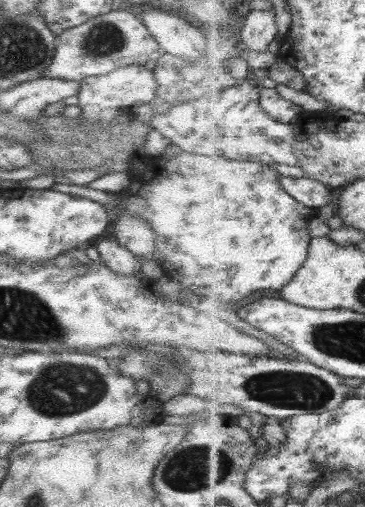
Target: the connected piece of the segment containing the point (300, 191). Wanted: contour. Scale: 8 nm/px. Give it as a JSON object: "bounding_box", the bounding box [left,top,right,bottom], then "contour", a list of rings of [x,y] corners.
{"bounding_box":[280,175,332,208],"contour":[[[281,175],[280,182],[288,193],[293,194],[304,205],[319,208],[332,201],[331,187],[314,178],[291,178]]]}

